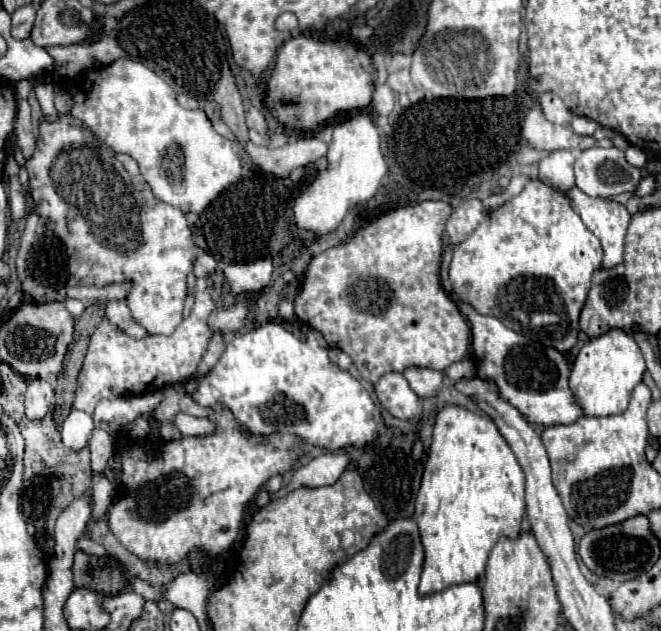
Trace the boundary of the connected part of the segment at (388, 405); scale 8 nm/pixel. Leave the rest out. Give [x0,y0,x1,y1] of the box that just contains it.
[374,372,422,420]

